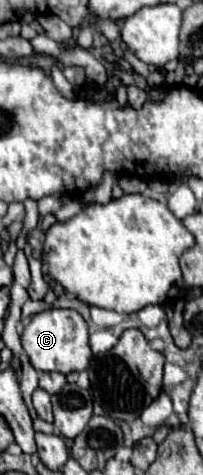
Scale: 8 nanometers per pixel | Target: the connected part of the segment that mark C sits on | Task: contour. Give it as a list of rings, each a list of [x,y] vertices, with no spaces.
[[[49,309],[37,313],[23,329],[21,343],[31,359],[31,365],[37,371],[59,371],[63,375],[69,375],[71,371],[85,371],[93,359],[87,323],[73,309]]]

